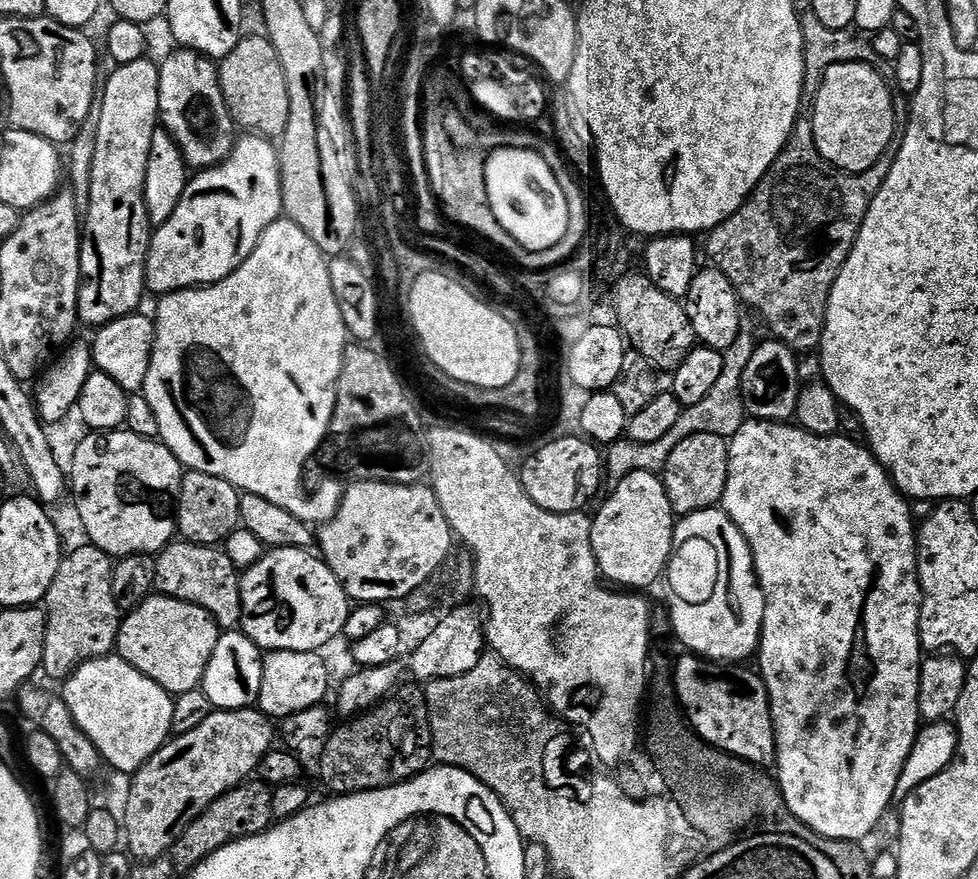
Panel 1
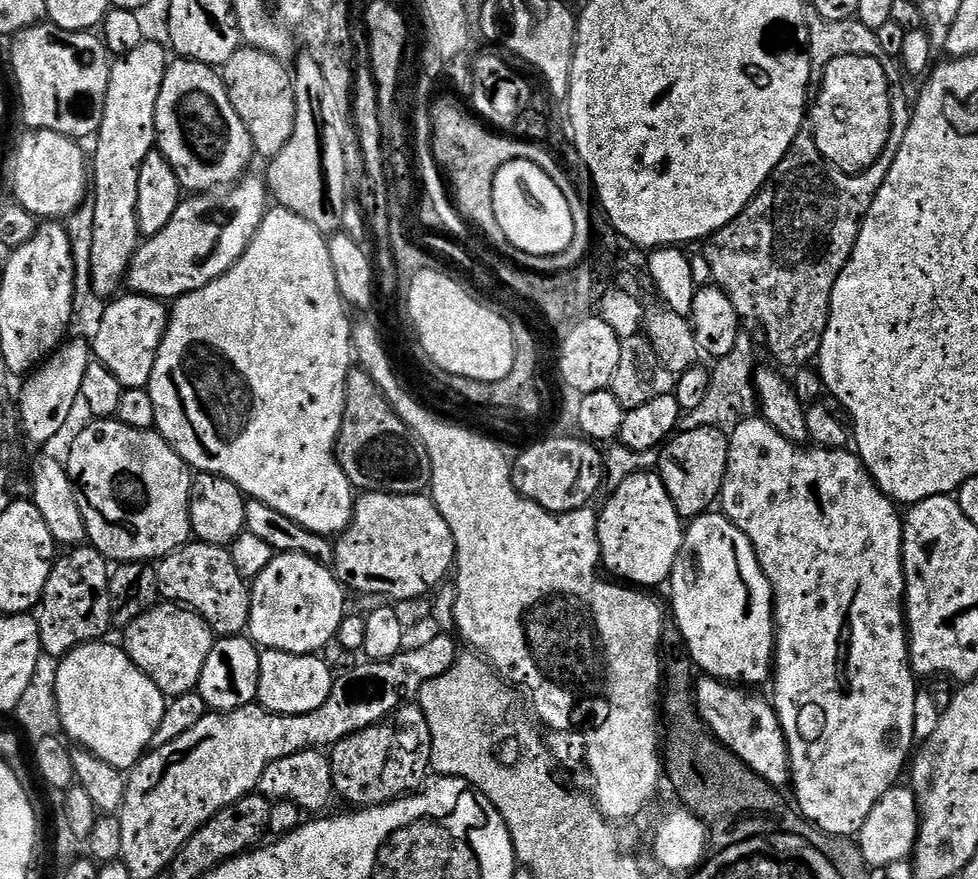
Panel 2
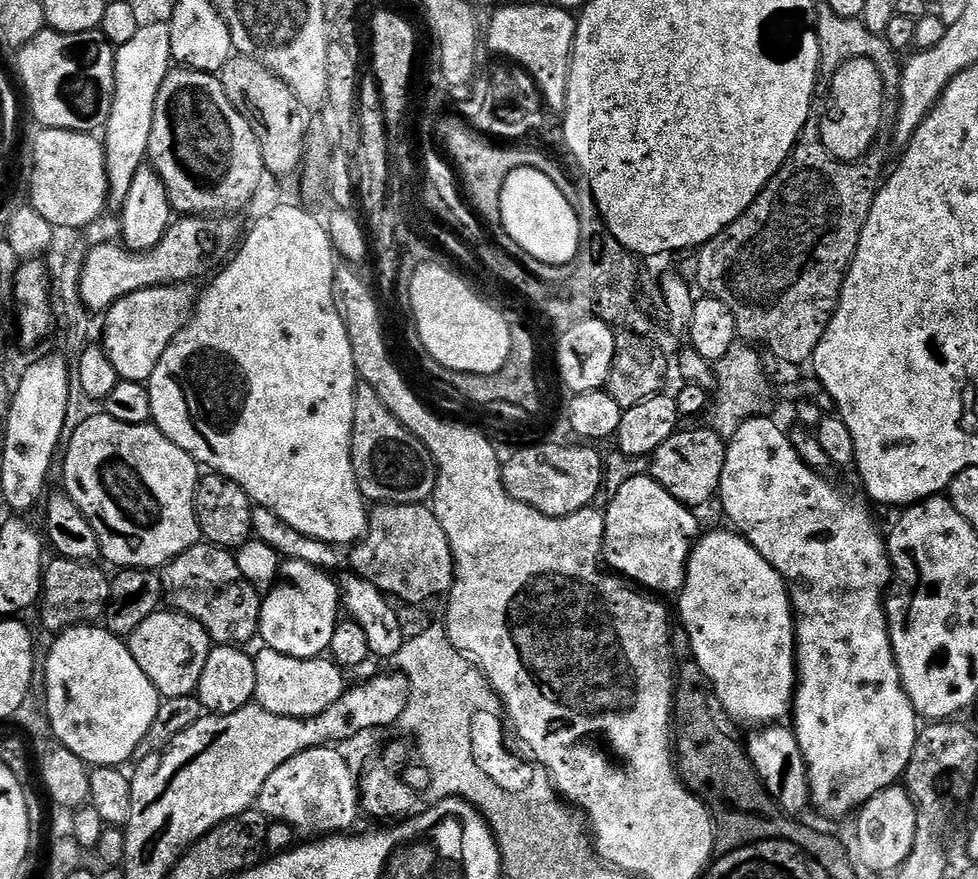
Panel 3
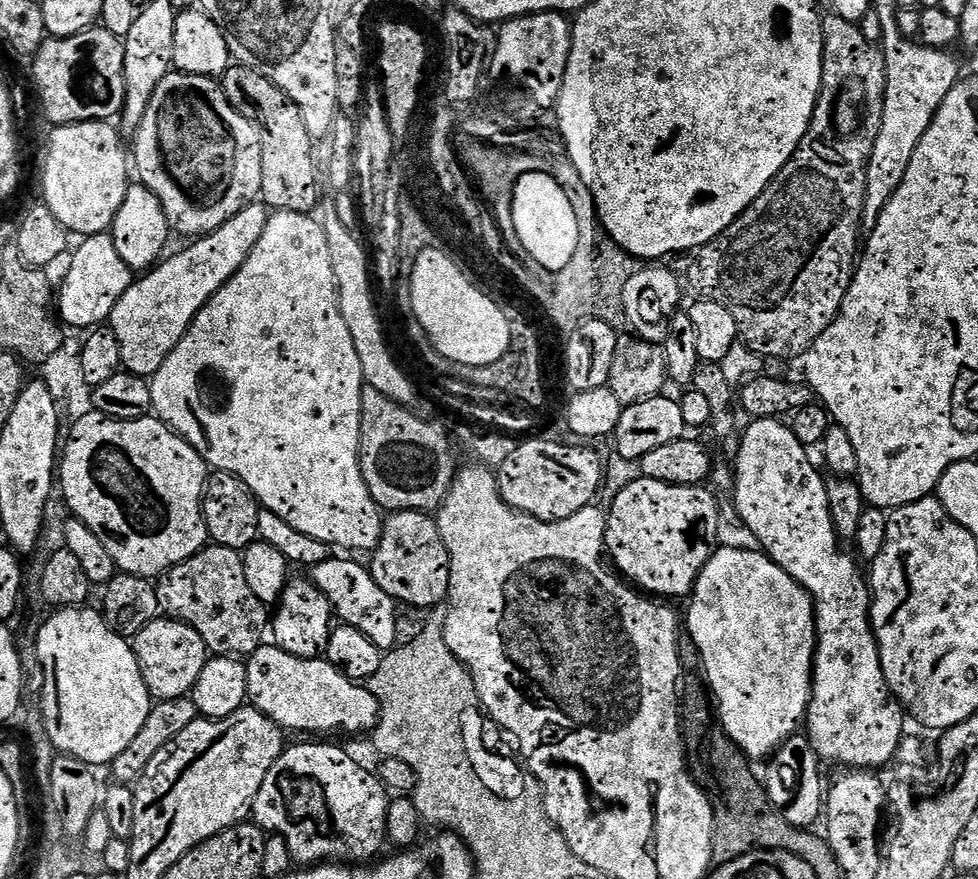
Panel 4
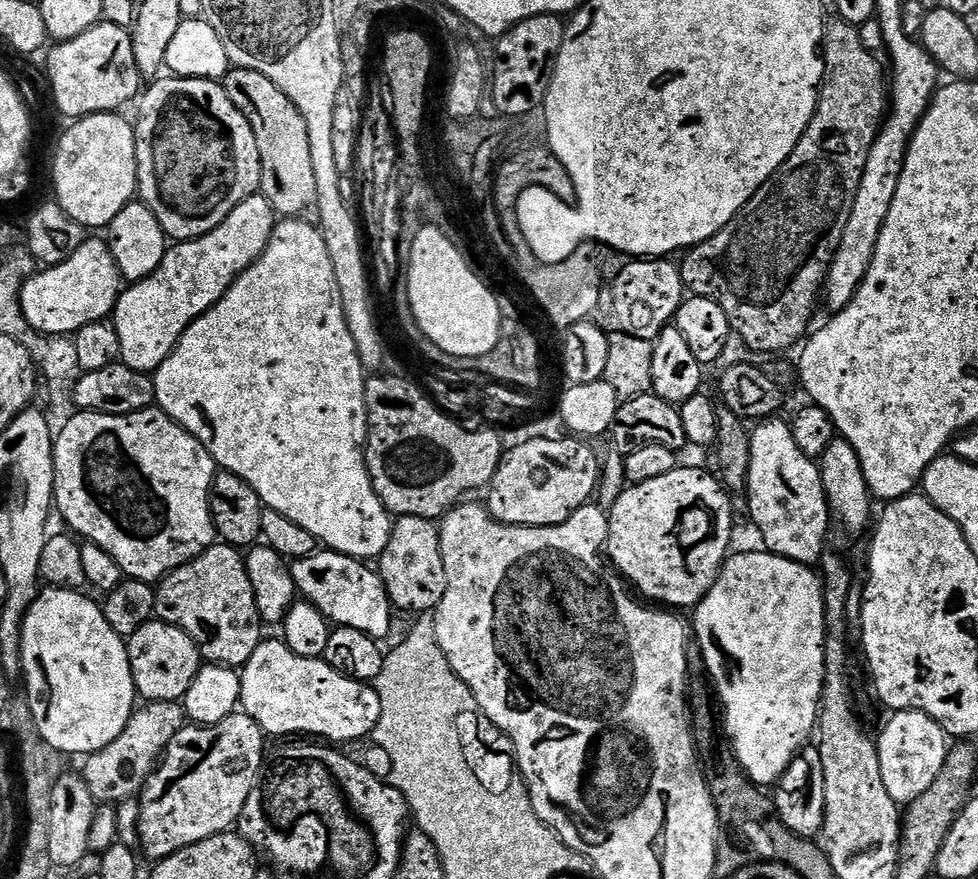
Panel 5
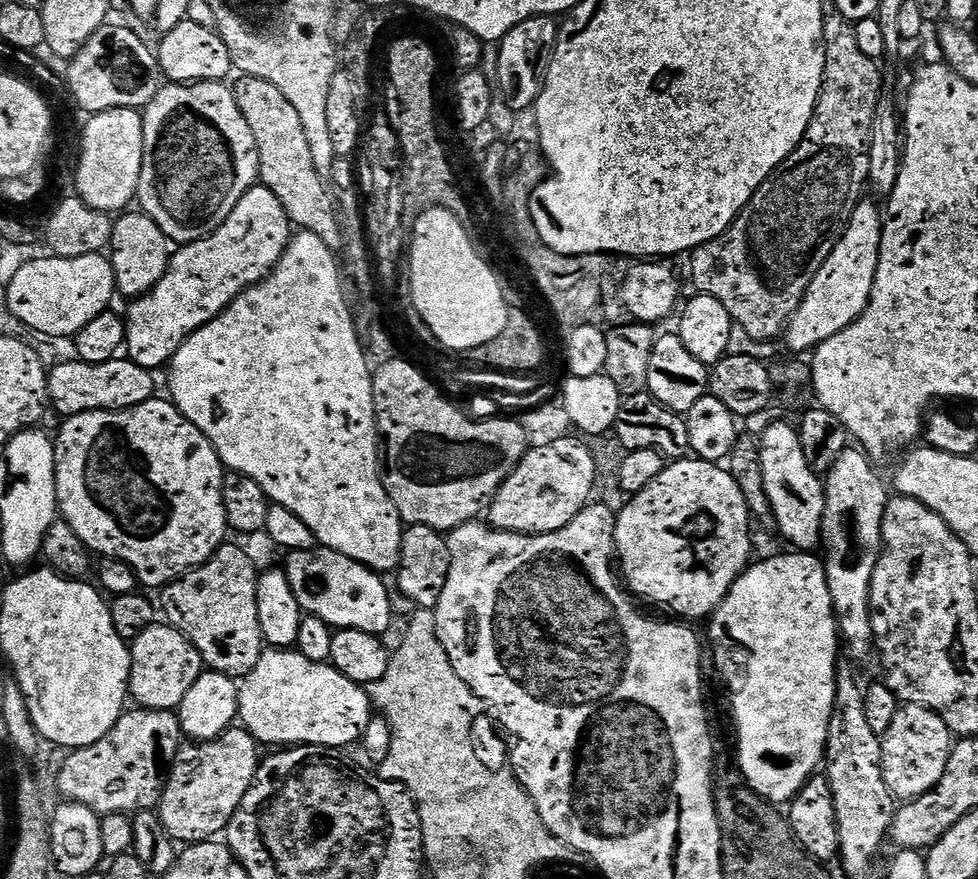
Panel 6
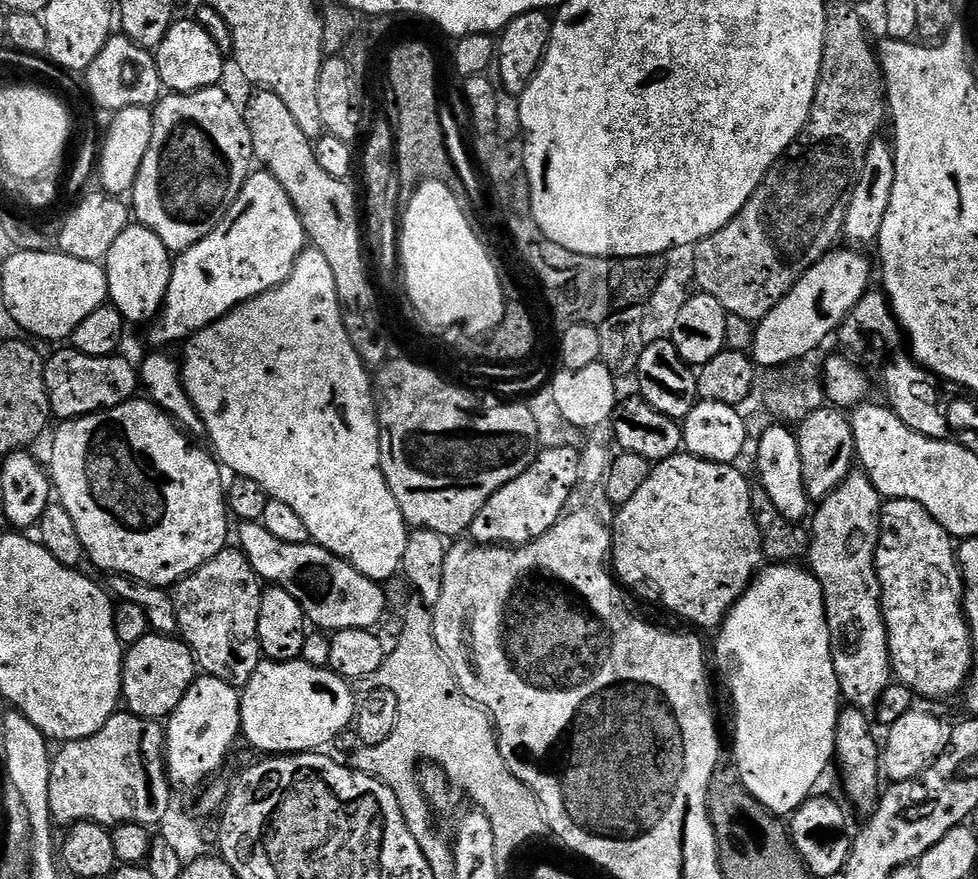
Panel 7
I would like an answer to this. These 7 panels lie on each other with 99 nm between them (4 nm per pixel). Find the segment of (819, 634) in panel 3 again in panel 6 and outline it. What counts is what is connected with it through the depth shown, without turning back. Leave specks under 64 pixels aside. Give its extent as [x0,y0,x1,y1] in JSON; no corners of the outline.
[759,424,824,550]

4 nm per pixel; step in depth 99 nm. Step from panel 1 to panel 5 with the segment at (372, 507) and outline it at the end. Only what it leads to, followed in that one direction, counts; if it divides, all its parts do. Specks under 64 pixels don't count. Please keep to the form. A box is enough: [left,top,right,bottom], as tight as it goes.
[378,516,448,614]

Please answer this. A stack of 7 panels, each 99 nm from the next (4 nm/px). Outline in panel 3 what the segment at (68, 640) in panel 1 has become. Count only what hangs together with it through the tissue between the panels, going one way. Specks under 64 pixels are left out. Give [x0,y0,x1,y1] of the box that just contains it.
[38,558,109,634]

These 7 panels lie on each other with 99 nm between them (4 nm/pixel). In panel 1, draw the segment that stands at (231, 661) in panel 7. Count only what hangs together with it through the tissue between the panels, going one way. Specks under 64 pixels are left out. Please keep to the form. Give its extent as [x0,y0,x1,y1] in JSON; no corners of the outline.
[155,542,242,630]

